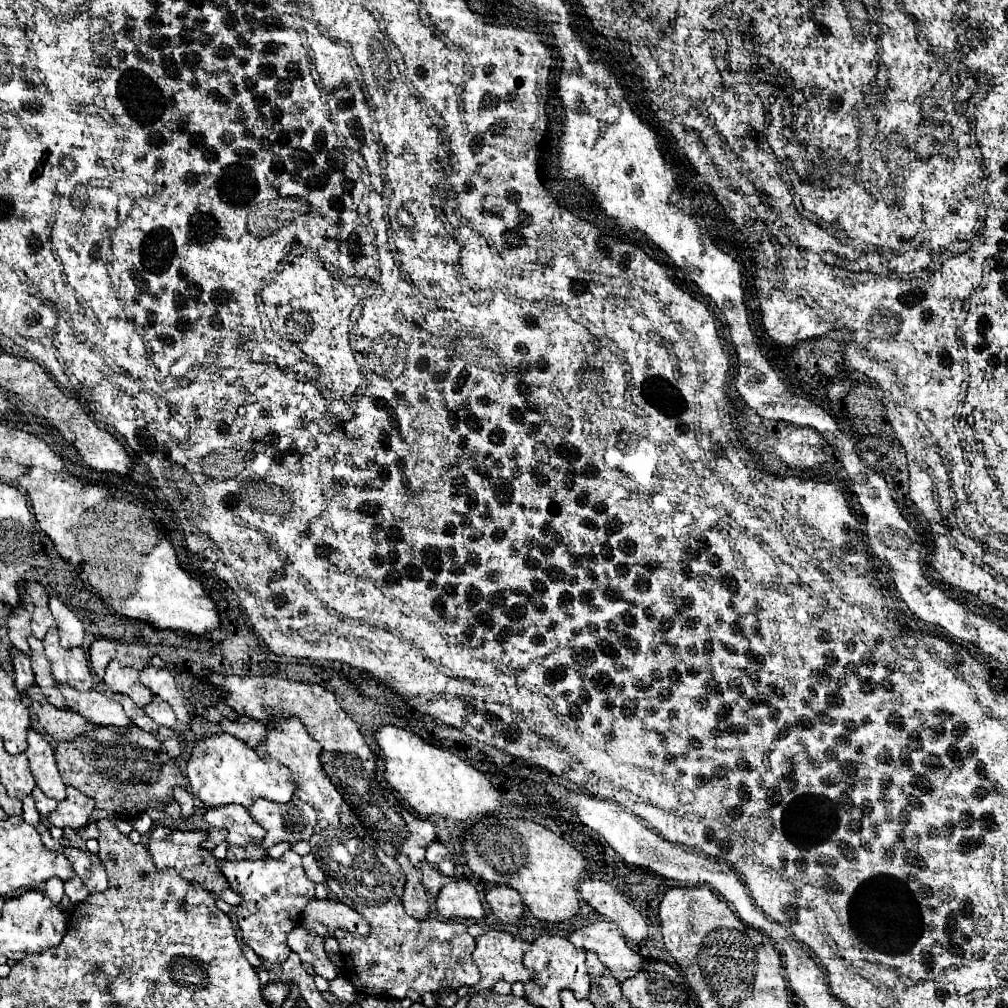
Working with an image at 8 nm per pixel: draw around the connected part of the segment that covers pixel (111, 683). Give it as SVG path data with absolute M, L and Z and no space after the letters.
M109 662L105 676L103 676L105 686L111 692L121 692L125 696L129 696L139 708L145 708L151 702L151 690L147 686L141 684L139 680L139 670L131 668L131 666L123 666L121 662Z

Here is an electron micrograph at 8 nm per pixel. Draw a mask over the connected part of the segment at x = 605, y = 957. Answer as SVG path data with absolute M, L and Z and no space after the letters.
M603 920L583 926L569 934L569 942L595 952L619 982L625 982L643 966L643 958L625 944L615 922Z

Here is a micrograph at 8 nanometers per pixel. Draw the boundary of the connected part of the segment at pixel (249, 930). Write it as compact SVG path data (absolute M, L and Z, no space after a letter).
M289 850L281 858L265 856L255 862L219 860L217 866L233 892L243 898L237 906L237 926L241 930L241 940L265 962L283 964L291 952L287 946L287 934L299 924L301 910L315 896L315 884L307 878L301 866L301 856Z

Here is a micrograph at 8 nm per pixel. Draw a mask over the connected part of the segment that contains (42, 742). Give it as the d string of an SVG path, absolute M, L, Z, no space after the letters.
M29 730L27 740L29 740L29 746L25 750L25 756L29 758L31 774L37 782L37 786L45 792L45 796L55 798L55 800L63 800L65 798L65 784L57 772L57 764L55 764L53 748L51 748L49 740L35 730Z

